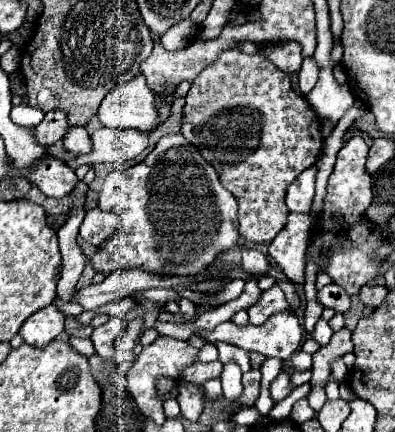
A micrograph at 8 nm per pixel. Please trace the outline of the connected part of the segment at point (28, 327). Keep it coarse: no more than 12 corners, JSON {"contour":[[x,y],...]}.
{"contour":[[56,305],[30,315],[20,327],[28,345],[48,345],[64,333]]}

